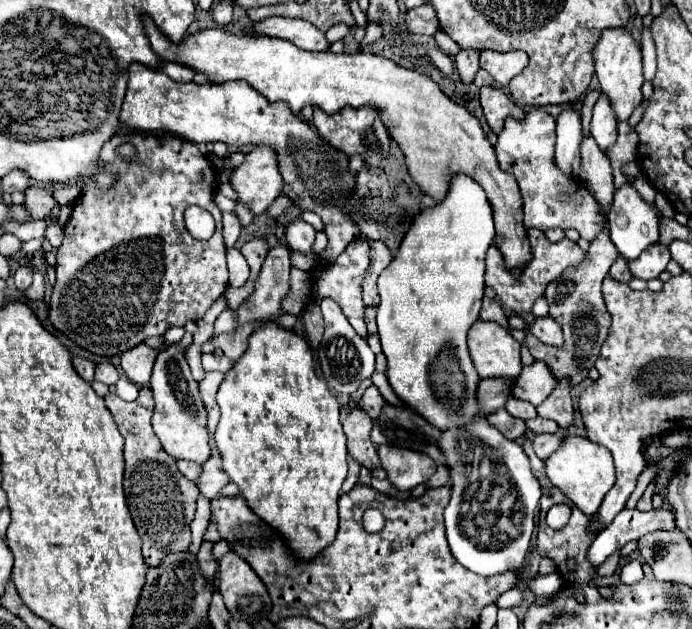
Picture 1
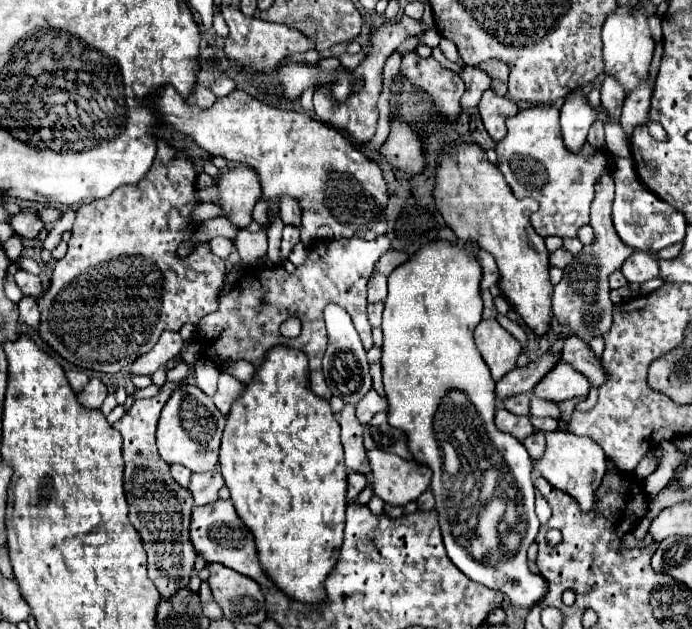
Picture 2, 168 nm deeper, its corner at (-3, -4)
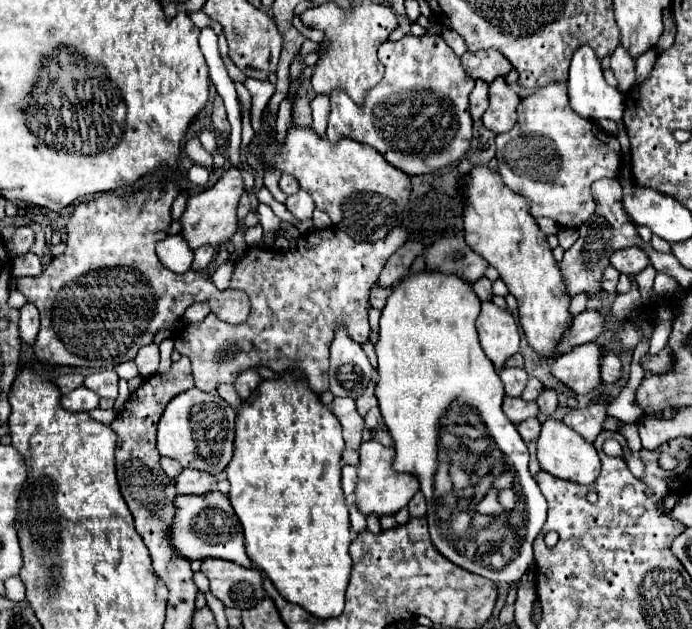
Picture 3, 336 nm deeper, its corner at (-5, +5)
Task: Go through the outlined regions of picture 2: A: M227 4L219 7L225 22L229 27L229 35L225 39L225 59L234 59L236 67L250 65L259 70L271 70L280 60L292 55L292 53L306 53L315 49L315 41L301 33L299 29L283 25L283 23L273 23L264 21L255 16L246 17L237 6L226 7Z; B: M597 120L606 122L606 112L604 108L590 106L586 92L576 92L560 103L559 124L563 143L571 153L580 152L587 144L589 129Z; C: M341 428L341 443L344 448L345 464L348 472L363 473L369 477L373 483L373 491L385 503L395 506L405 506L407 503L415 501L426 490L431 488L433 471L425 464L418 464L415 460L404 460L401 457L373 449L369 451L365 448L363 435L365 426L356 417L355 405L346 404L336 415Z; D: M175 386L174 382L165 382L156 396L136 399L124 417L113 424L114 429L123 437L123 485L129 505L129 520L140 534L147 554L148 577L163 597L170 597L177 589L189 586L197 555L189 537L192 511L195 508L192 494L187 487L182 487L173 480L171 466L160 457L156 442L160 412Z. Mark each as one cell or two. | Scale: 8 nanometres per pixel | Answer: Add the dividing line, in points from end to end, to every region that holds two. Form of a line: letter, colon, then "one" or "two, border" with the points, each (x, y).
A: one
B: one
C: two, border (368, 450), (368, 464), (369, 477)
D: one

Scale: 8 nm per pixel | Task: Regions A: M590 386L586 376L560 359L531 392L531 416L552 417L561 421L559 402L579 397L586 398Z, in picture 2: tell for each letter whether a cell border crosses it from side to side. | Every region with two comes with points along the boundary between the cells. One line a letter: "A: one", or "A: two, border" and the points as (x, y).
A: two, border (531, 395), (555, 401), (558, 404)

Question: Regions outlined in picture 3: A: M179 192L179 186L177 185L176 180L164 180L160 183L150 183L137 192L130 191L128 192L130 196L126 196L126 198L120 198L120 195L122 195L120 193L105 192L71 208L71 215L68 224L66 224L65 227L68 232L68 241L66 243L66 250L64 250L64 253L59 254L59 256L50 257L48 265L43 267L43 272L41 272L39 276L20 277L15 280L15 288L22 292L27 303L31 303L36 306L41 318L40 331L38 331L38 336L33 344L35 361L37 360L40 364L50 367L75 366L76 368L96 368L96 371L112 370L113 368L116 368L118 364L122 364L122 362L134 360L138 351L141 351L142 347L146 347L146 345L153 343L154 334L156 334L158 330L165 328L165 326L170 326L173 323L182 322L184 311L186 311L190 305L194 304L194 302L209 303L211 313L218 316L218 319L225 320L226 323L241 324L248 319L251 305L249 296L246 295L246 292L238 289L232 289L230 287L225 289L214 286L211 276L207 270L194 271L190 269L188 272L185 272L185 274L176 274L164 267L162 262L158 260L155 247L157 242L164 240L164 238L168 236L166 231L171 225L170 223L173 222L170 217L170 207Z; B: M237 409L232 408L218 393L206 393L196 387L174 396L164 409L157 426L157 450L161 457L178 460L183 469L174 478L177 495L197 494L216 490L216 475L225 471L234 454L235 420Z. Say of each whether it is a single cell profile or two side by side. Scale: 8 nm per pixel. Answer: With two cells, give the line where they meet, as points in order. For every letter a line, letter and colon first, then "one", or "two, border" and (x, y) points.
A: one
B: two, border (183, 469), (198, 469), (215, 476)

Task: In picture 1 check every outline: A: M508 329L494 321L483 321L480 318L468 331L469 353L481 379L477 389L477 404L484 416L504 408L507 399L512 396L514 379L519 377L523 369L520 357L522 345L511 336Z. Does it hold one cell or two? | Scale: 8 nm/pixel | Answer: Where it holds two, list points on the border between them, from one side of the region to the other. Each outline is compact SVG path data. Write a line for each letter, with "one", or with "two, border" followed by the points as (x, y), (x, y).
A: two, border (481, 379), (490, 376), (506, 376), (513, 380)

